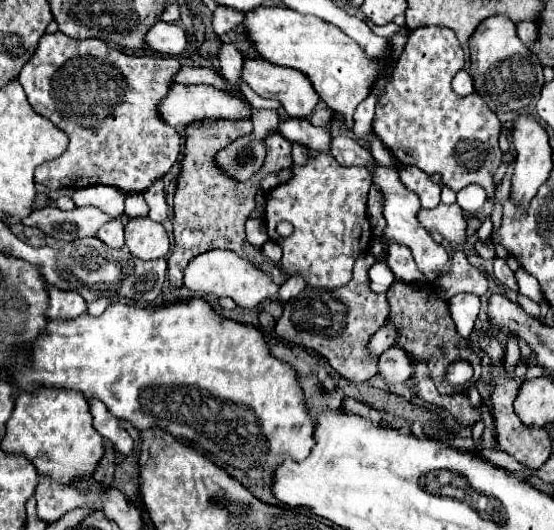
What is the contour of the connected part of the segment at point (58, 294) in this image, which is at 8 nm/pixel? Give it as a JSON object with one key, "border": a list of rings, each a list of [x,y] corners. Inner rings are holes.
{"border":[[[50,286],[50,304],[48,304],[48,318],[50,320],[74,320],[86,314],[88,304],[78,292],[64,292]]]}

